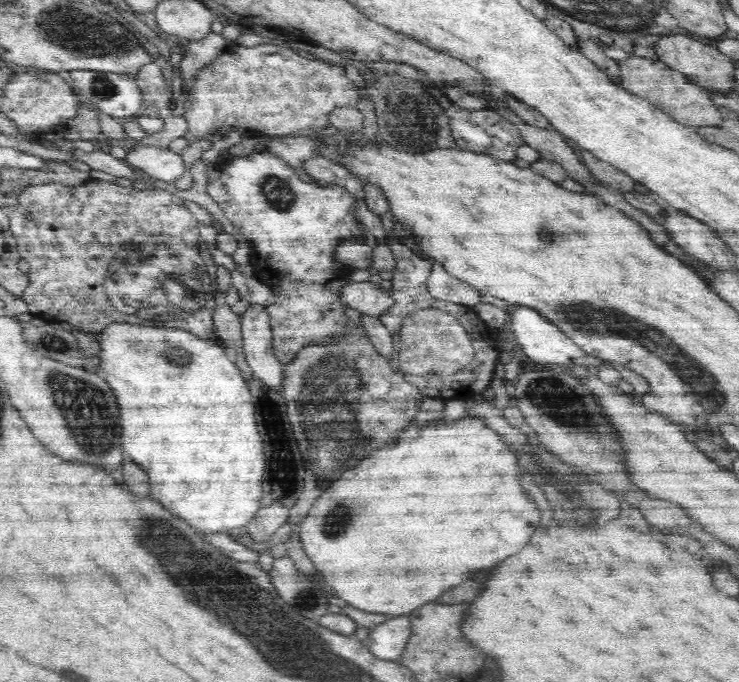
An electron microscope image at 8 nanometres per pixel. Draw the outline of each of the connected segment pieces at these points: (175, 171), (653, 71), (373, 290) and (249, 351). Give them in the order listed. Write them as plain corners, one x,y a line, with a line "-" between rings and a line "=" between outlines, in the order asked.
142,144
127,153
129,164
164,182
173,182
184,174
189,165
183,155
168,147
=
629,54
628,58
617,60
618,84
632,94
647,98
654,106
685,127
718,126
723,122
717,106
705,88
686,80
682,73
669,68
658,58
652,60
=
350,282
343,292
344,303
361,314
380,318
390,307
394,307
396,298
390,291
383,290
379,284
368,282
=
252,304
241,314
241,338
245,359
253,370
253,378
283,396
286,370
270,352
270,330
262,305

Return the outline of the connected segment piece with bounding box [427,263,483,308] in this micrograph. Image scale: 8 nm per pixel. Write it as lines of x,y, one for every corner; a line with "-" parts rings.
434,263
428,276
427,290
435,300
461,304
469,308
480,304
483,295
476,288
448,274
444,267
437,263

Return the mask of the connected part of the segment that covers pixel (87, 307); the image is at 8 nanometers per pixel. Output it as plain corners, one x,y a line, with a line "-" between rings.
89,178
82,184
69,184
62,182
40,182
26,187
17,198
17,206
10,212
9,229
13,231
21,258
30,265
29,285
24,290
21,298
28,305
28,312
43,318
53,325
66,325
75,328
80,326
84,332
98,332
110,318
124,318
126,322
146,322
158,324
162,327
182,327
192,334
208,338
215,331
214,327
214,300
219,290
217,278
217,263
210,246
206,245
206,238
202,238
202,225
196,221
192,212
184,205
180,197
155,187
154,189
137,190
132,186
120,186
104,180

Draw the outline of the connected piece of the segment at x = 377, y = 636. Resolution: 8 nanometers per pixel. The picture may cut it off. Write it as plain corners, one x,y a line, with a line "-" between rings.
394,615
369,630
365,645
380,660
396,660
401,657
408,636
410,619
407,615

